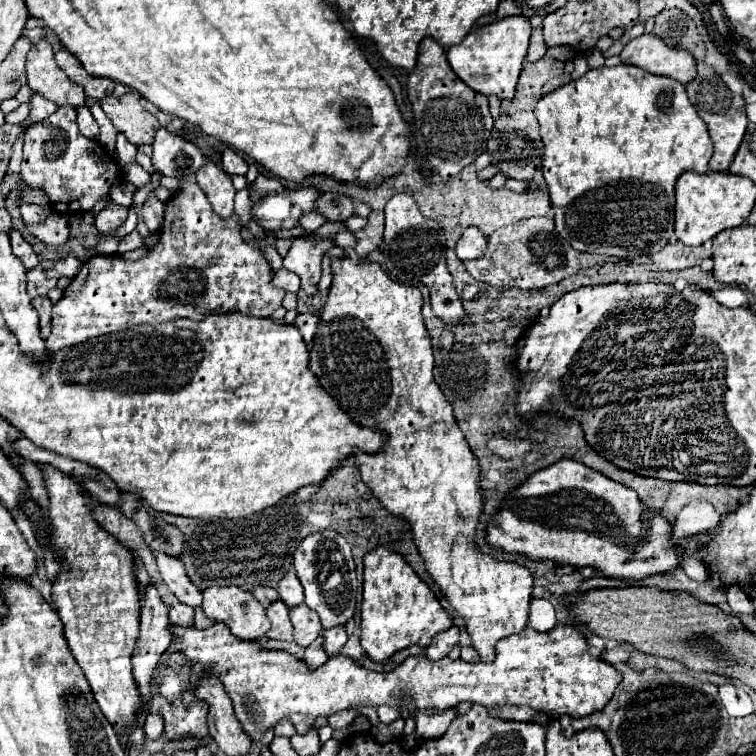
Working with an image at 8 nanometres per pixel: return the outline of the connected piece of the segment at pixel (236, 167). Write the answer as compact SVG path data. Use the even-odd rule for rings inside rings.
M226 149L222 155L222 167L226 173L230 175L246 175L248 171L248 163L232 149Z

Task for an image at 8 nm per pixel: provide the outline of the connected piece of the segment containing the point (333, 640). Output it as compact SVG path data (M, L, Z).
M334 627L334 629L328 629L324 631L324 651L332 657L332 655L338 655L340 649L344 647L344 643L348 641L348 635L346 635L346 629L344 627Z

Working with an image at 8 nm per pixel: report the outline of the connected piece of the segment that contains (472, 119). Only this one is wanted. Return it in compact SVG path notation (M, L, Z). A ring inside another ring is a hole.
M430 37L420 43L414 75L408 79L408 99L414 111L414 139L418 153L424 155L442 179L458 175L466 165L474 163L486 151L494 119L488 111L488 99L468 89L460 81L446 59L444 49Z

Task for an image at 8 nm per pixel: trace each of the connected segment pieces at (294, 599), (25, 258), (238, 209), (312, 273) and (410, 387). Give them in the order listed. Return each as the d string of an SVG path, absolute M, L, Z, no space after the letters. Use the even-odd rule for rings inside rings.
M288 573L280 585L278 585L278 593L280 593L280 599L292 609L296 605L300 605L304 601L304 591L302 591L302 585L298 581L298 577L294 573Z
M10 231L10 239L12 239L12 249L14 249L14 255L24 263L26 269L32 269L40 263L38 255L32 251L30 243L24 241L24 237L18 233L18 231Z
M242 189L236 193L236 199L234 199L234 213L240 217L242 225L248 227L256 237L260 237L264 233L264 229L260 229L260 225L254 221L252 217L252 201L250 201L250 193L248 189Z
M294 239L288 255L284 257L284 267L296 273L302 279L302 289L306 295L314 295L318 291L320 281L320 261L328 249L334 245L330 241L316 239Z
M334 257L332 275L328 299L320 313L316 337L312 339L310 371L354 423L386 433L388 439L376 453L354 453L360 477L392 515L410 521L428 573L440 585L450 605L464 617L468 635L472 637L474 649L480 653L482 661L494 661L496 643L526 627L534 579L526 567L494 561L492 557L482 555L474 545L476 523L482 513L482 493L478 485L480 467L464 439L464 433L454 421L452 405L434 381L432 343L420 315L422 293L418 287L392 281L382 271L380 263L366 259L352 261L348 257Z

